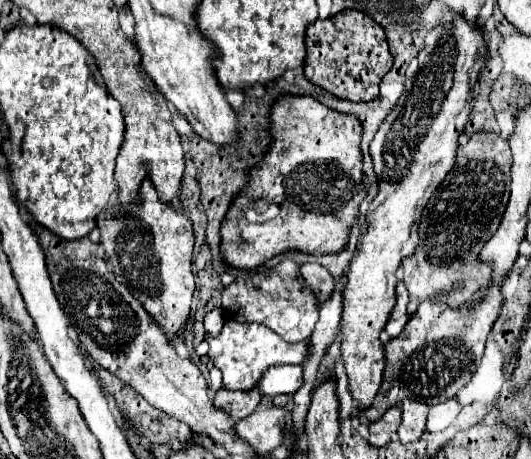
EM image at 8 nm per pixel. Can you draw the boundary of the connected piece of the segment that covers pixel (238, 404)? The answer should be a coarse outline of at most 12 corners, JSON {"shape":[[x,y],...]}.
{"shape":[[259,388],[253,392],[217,390],[213,404],[243,420],[257,408]]}

